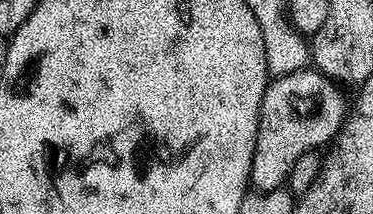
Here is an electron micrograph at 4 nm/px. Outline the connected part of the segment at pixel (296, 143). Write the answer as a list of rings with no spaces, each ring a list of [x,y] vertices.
[[[314,69],[281,75],[268,82],[259,110],[259,136],[253,149],[251,166],[250,186],[256,192],[272,191],[284,186],[287,182],[287,174],[293,169],[297,157],[305,157],[305,153],[326,148],[334,140],[349,111],[348,100],[347,103],[343,100],[343,91],[344,88],[334,79],[325,77],[320,71]]]

